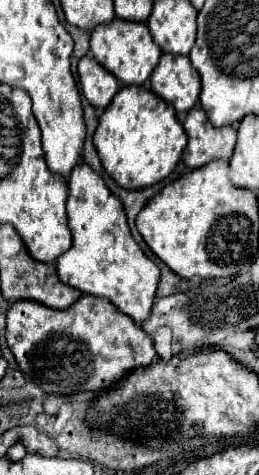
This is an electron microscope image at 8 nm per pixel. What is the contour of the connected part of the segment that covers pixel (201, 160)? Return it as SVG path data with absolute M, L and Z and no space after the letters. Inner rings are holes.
M193 107L187 113L183 129L189 139L183 151L183 163L187 167L197 169L215 159L229 161L229 157L233 155L237 131L229 125L213 127L201 107Z

